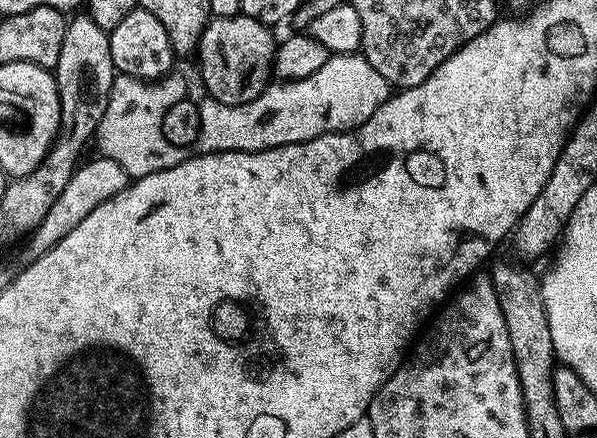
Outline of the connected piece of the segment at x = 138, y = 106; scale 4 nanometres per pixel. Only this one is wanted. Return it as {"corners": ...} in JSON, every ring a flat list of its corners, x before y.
{"corners":[[170,72,157,80,145,80,117,73,107,98,106,112,96,128,94,142,100,145,99,153,126,168,129,179,150,176,159,170,176,167,193,157,193,149,172,145,162,133,162,121,170,108,188,96,185,78]]}

